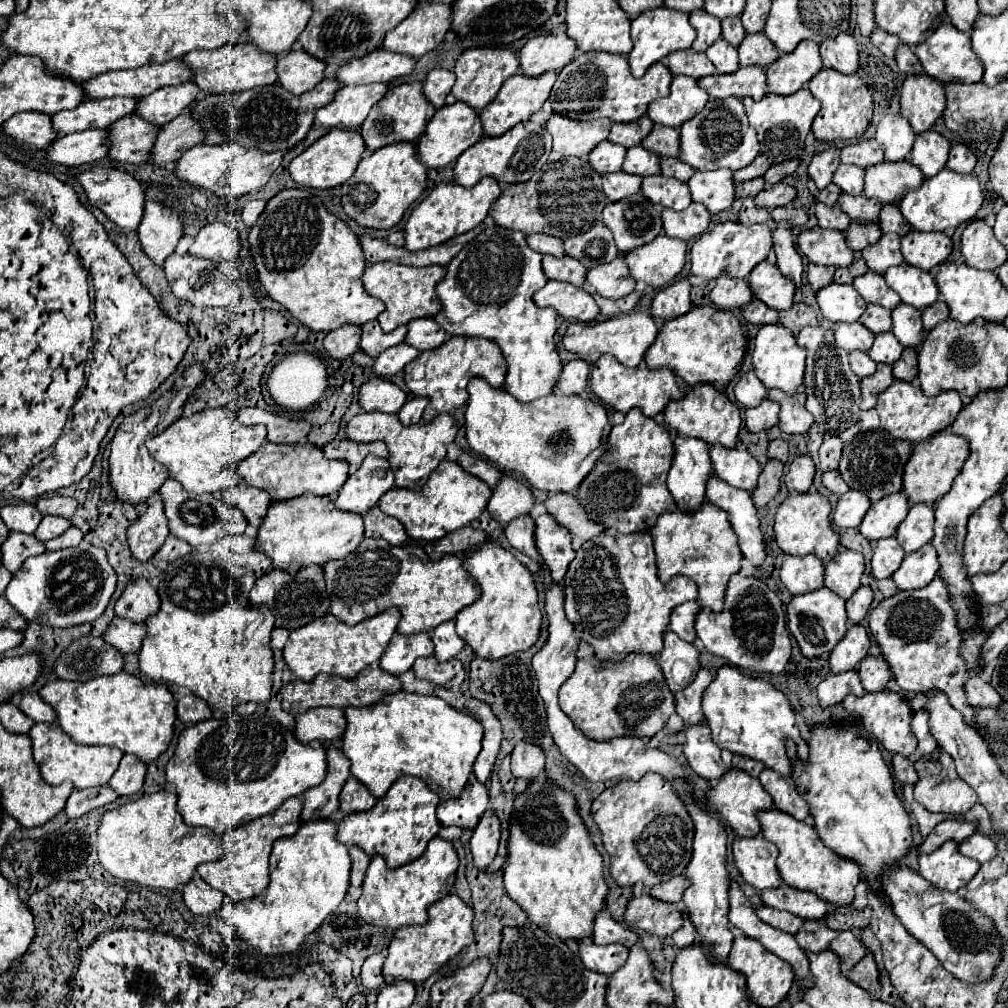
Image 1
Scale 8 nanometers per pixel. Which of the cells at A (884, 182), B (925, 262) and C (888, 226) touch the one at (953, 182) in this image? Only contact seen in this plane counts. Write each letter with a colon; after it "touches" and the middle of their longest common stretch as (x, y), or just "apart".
A: touches (911, 190)
B: touches (927, 231)
C: touches (904, 217)

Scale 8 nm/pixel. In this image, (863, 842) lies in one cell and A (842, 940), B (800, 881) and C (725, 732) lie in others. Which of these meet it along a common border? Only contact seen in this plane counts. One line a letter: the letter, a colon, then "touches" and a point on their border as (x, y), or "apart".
A: apart
B: touches (834, 850)
C: touches (800, 760)

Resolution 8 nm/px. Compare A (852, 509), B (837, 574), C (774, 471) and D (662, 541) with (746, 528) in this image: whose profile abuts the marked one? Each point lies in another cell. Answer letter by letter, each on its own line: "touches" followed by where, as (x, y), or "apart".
A: apart
B: apart
C: touches (754, 503)
D: touches (729, 523)

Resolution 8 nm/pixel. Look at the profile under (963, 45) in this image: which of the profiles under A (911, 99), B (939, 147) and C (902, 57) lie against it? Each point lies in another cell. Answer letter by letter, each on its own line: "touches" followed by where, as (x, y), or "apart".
A: touches (933, 78)
B: apart
C: touches (918, 60)

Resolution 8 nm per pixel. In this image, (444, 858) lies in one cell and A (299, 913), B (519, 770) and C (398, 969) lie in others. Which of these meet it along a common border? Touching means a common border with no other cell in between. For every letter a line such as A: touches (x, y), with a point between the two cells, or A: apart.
A: touches (351, 864)
B: apart
C: touches (427, 915)

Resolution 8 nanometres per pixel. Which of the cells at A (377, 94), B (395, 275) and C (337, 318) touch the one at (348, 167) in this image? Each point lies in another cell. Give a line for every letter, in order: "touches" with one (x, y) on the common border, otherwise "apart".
A: touches (343, 127)
B: apart
C: touches (308, 188)

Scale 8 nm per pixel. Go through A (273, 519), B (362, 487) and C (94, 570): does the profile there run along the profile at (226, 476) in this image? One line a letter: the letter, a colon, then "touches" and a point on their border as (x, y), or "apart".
A: apart
B: apart
C: apart

